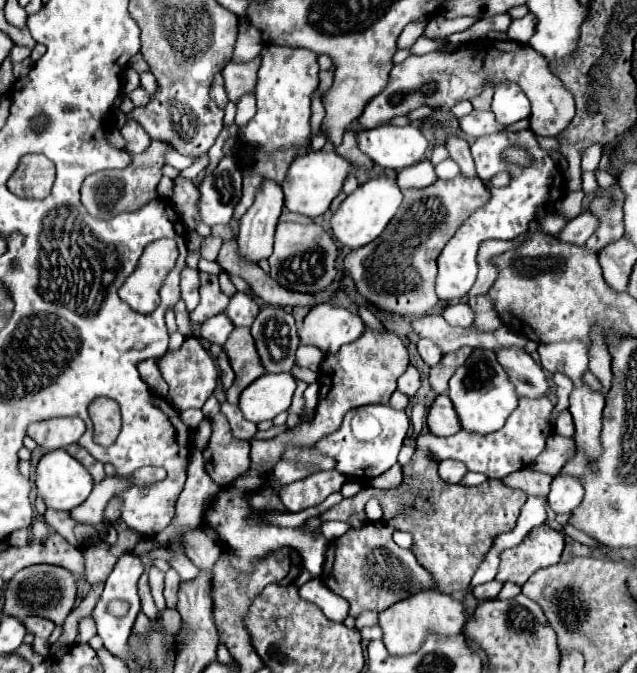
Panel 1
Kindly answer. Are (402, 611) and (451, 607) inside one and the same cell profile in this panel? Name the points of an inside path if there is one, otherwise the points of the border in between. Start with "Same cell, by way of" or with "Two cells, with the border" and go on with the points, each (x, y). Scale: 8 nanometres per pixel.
Same cell, by way of (449, 606)

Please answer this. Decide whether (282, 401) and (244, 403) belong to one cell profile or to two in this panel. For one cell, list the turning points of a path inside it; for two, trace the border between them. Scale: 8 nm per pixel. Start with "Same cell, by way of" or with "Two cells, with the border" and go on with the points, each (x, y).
Same cell, by way of (263, 399)

